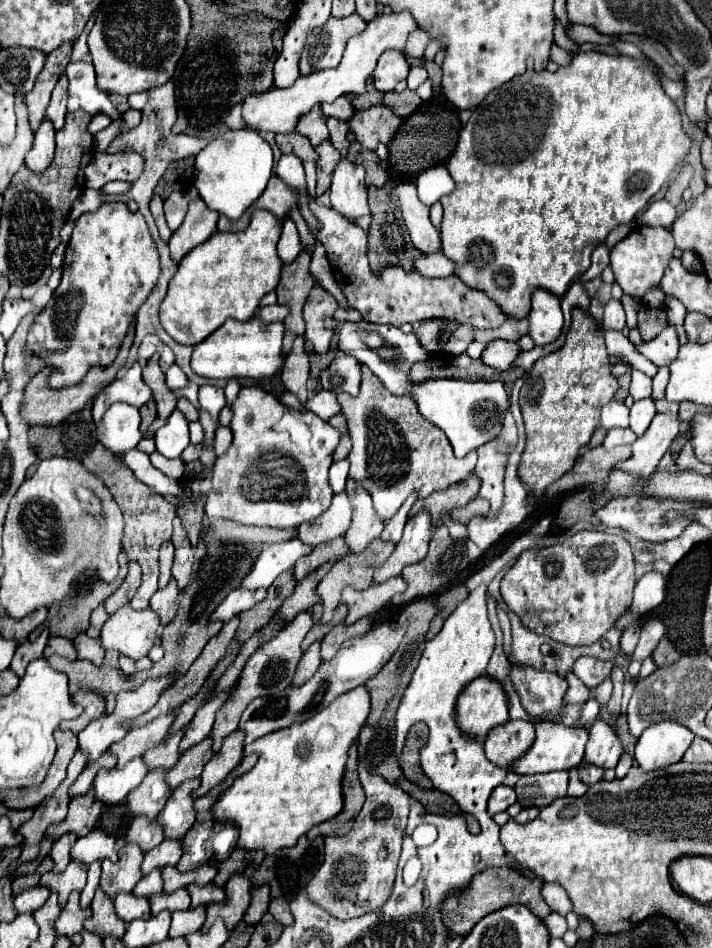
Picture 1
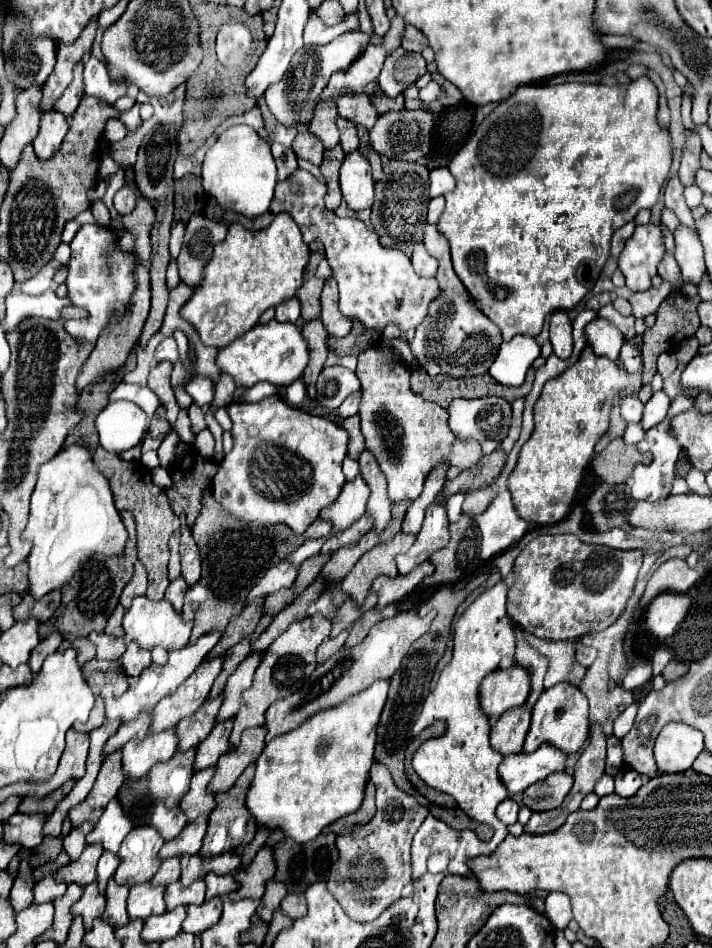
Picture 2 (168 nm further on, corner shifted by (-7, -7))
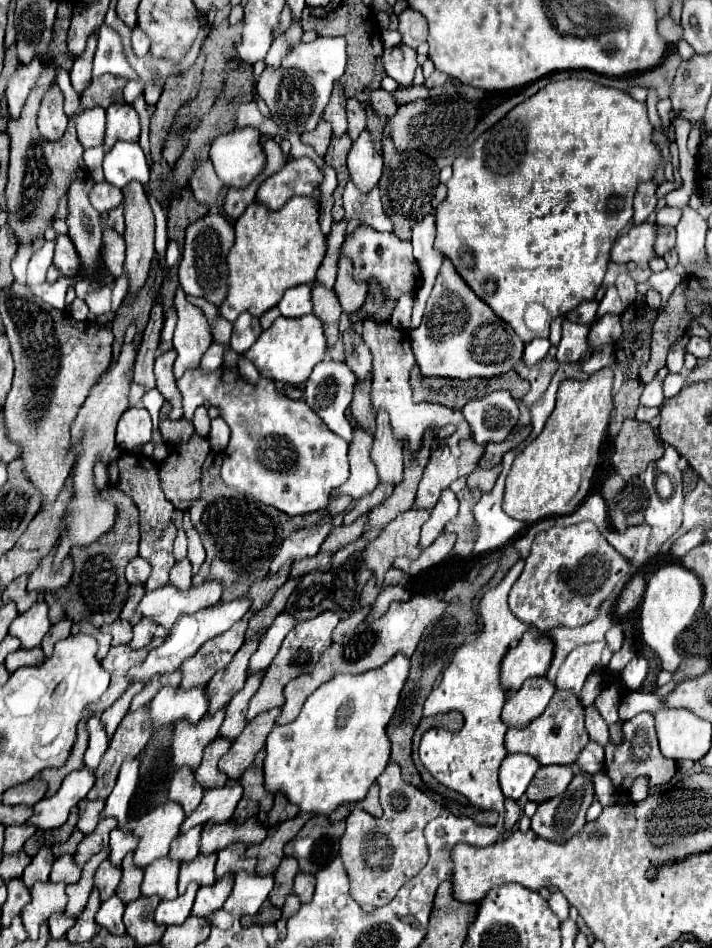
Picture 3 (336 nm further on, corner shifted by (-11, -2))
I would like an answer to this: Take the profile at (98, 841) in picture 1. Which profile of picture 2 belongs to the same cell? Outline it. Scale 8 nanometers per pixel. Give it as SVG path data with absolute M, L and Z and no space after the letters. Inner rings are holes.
M118 799L110 801L106 811L102 813L100 821L94 825L94 829L88 833L86 843L88 845L102 845L104 851L118 853L124 837L130 833L132 823L124 815Z

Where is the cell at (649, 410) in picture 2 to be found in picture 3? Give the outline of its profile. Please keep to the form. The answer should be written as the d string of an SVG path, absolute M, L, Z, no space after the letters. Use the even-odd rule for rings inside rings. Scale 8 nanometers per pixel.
M668 374L664 380L664 396L670 398L686 386L686 374Z

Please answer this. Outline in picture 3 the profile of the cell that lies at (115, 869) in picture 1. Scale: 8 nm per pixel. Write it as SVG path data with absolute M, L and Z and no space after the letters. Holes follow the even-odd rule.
M172 800L142 816L134 828L134 834L140 838L134 852L134 862L140 868L146 868L154 860L166 856L170 850L170 842L174 840L174 836L178 836L184 820L186 816L182 806Z

